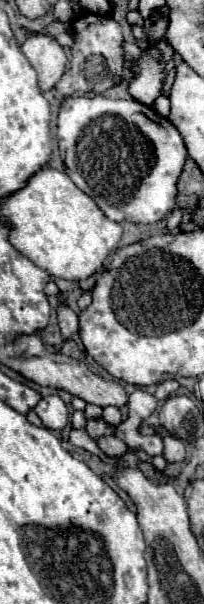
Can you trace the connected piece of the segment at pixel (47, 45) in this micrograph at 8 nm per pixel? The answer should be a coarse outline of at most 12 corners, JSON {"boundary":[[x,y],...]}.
{"boundary":[[34,34],[22,52],[52,90],[66,72],[66,50],[52,36]]}

